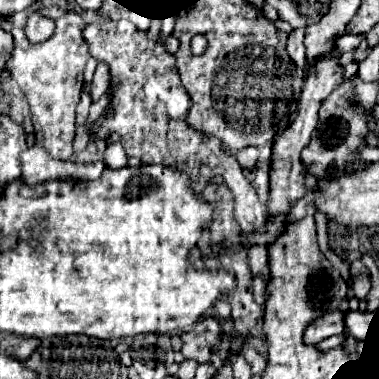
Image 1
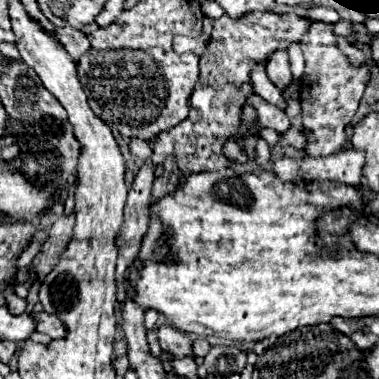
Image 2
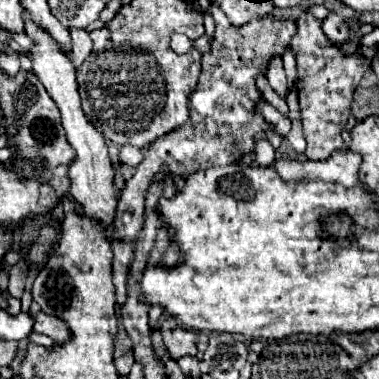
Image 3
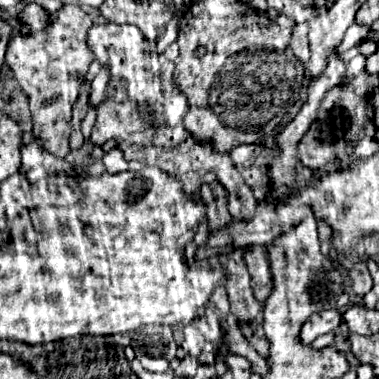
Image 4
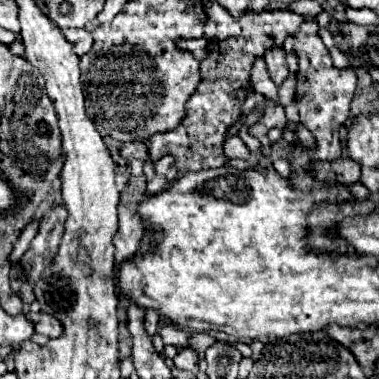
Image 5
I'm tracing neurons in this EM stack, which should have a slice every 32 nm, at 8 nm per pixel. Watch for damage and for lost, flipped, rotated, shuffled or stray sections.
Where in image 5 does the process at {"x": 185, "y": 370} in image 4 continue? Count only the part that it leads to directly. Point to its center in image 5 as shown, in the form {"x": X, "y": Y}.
{"x": 188, "y": 360}

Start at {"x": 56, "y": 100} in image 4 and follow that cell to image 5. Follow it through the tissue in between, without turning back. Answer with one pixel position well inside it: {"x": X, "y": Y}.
{"x": 324, "y": 93}

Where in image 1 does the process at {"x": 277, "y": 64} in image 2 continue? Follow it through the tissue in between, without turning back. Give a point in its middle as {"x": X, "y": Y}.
{"x": 100, "y": 81}

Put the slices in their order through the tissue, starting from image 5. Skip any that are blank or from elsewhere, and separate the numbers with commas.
5, 2, 3, 1, 4

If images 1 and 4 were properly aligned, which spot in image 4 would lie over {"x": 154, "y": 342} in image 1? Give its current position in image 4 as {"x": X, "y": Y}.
{"x": 157, "y": 334}

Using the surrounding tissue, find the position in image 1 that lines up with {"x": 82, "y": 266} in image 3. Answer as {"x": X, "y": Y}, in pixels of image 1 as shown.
{"x": 296, "y": 266}

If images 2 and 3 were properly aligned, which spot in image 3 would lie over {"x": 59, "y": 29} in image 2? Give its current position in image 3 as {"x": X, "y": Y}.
{"x": 67, "y": 30}

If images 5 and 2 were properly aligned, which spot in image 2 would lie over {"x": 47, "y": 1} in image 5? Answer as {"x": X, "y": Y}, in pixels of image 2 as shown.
{"x": 37, "y": 0}

